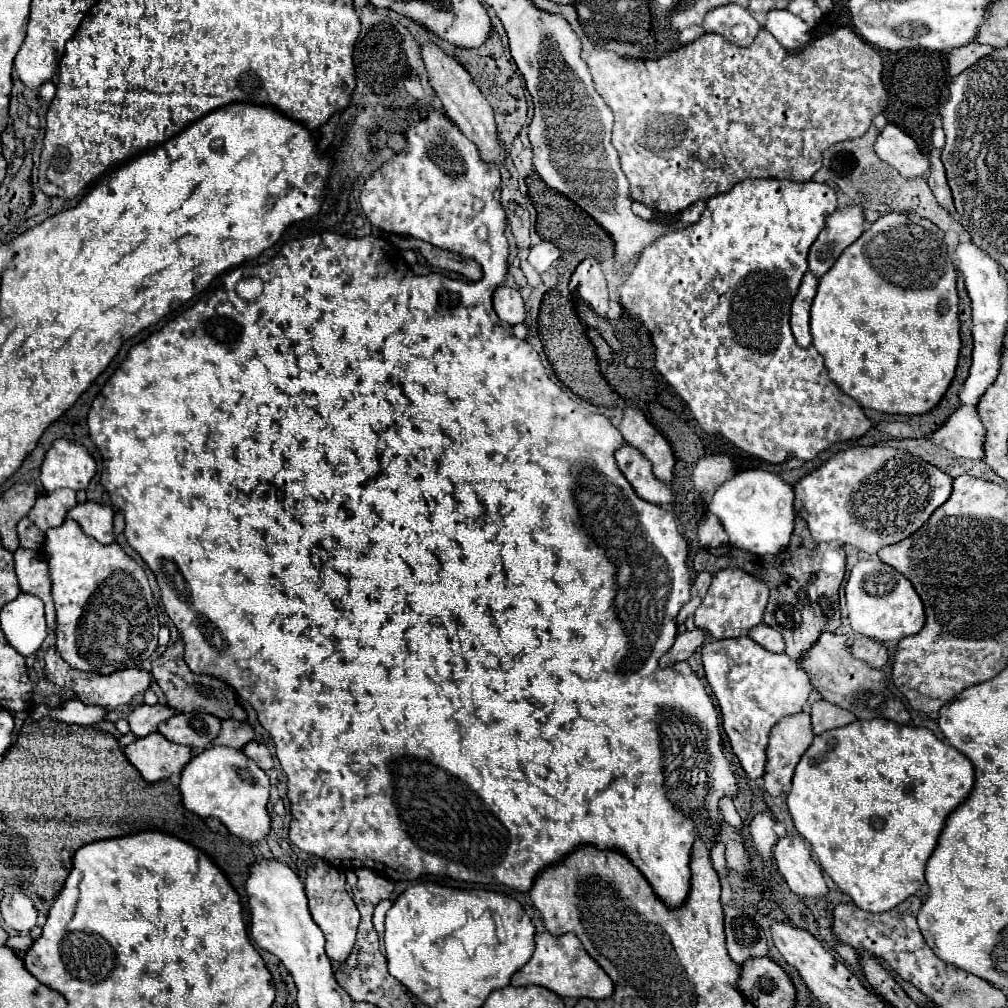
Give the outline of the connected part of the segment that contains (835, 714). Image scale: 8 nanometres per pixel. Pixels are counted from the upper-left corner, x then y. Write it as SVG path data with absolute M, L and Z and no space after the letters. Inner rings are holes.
M822 699L812 705L810 715L812 715L812 727L814 727L816 735L836 729L836 727L850 725L852 721L856 721L856 717L852 713L848 713L846 709L840 709L840 707L836 707L828 701L822 701Z

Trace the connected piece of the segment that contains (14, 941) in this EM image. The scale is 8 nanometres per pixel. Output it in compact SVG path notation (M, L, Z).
M15 936L8 939L6 946L11 949L16 948L22 951L27 951L32 943L33 940L30 936Z

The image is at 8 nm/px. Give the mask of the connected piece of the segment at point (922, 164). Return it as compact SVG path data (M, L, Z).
M886 123L878 133L874 151L882 161L902 173L902 177L924 177L930 171L928 155L920 153L916 141L892 123Z

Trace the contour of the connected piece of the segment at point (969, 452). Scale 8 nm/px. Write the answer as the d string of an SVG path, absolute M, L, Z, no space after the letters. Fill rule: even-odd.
M974 405L958 407L946 423L932 433L932 441L958 457L964 459L982 459L982 443L984 443L984 427L980 417L976 415Z

